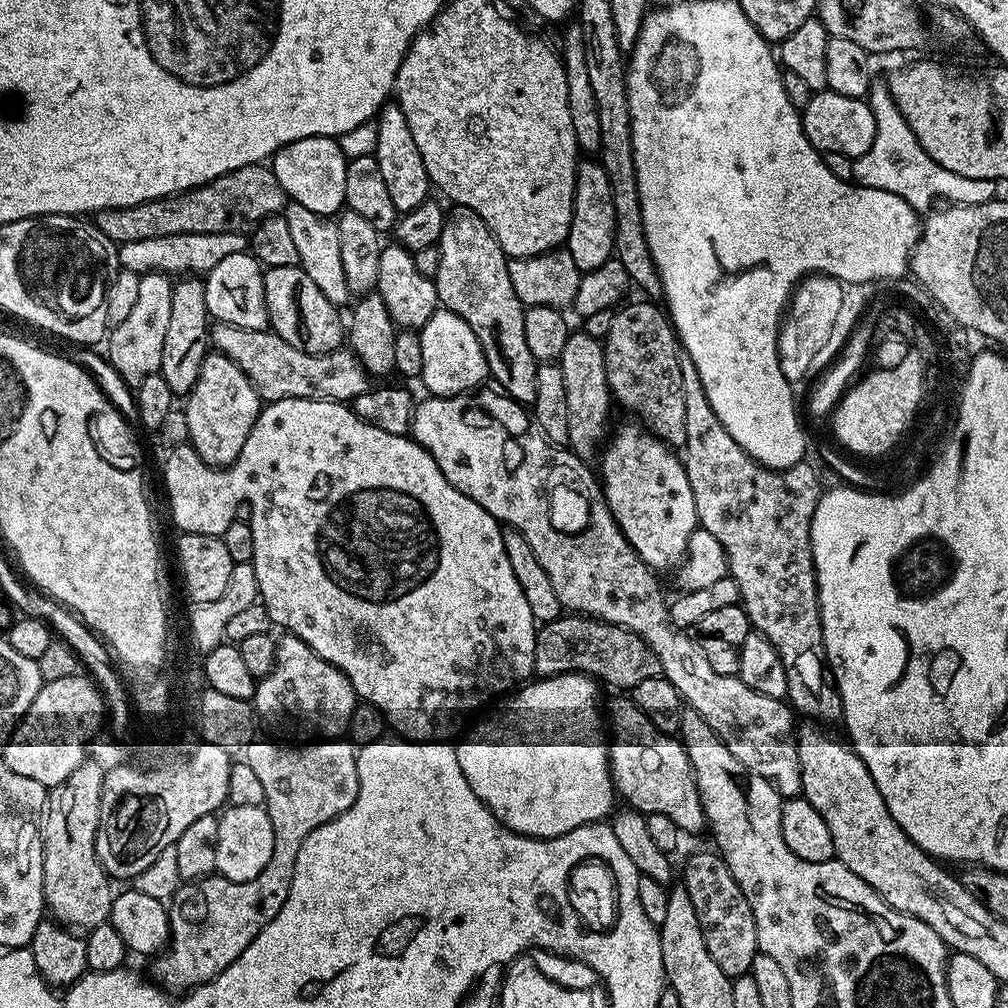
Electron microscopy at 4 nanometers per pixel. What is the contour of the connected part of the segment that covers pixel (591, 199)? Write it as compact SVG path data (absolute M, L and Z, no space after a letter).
M592 158L581 159L576 166L574 210L566 247L581 274L598 270L602 262L614 256L614 197L610 194L610 178L606 178L604 167Z

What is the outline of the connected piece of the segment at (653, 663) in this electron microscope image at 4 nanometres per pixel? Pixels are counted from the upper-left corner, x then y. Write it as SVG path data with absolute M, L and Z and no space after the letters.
M562 614L536 629L534 642L535 675L543 678L581 672L595 678L601 685L630 690L645 678L661 675L658 658L638 634L617 624L608 624L583 614Z

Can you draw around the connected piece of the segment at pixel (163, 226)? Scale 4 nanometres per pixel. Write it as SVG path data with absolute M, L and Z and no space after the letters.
M261 162L222 174L208 184L191 188L189 192L175 192L172 196L142 202L138 206L102 210L95 213L94 223L117 246L174 234L248 234L266 218L281 215L285 203L286 197L282 186L278 186L278 178L274 178L267 163Z

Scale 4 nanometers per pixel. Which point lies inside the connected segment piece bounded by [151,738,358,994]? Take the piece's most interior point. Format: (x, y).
(211, 921)

